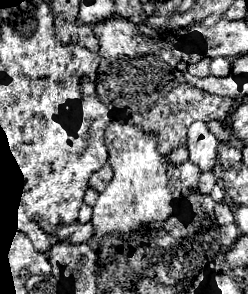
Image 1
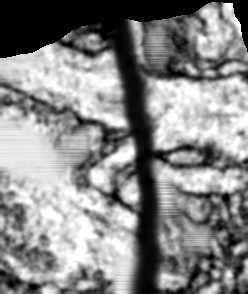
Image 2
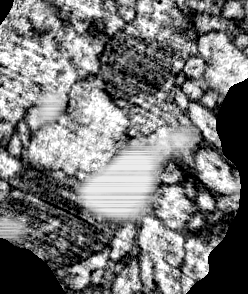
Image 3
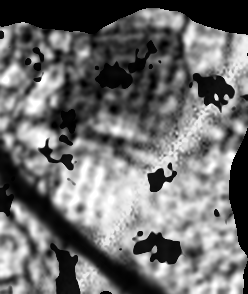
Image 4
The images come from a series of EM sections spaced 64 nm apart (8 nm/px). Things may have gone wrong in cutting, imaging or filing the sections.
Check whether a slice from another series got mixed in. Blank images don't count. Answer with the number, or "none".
2

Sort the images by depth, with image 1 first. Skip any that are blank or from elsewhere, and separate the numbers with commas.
1, 3, 4

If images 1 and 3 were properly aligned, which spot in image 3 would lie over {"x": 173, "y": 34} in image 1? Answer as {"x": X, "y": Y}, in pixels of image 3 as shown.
{"x": 195, "y": 33}

